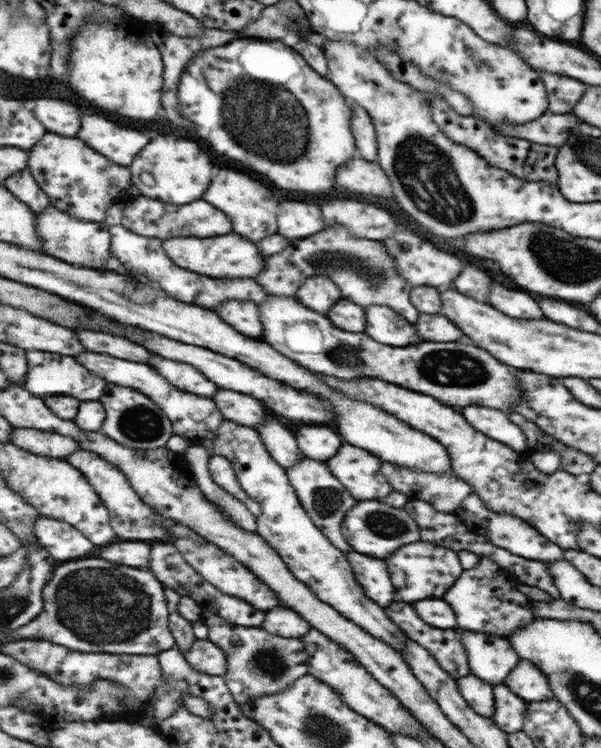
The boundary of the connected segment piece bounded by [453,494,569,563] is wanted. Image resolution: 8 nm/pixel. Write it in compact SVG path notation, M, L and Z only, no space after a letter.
M476 494L463 501L461 506L453 511L453 514L458 521L464 523L469 532L481 535L488 539L491 544L508 550L508 552L516 556L540 561L541 563L558 562L558 560L564 560L569 557L560 545L554 544L553 541L550 541L544 534L538 532L537 528L534 528L529 522L514 516L491 512Z

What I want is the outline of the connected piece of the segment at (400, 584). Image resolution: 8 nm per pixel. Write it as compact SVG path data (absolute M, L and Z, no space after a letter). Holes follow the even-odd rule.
M422 541L408 544L394 554L398 554L398 556L388 556L388 558L384 558L384 561L390 570L390 578L396 588L396 594L404 602L440 598L442 594L448 592L448 588L452 588L452 584L462 576L462 572L465 572L457 553L453 549L445 548L444 545ZM406 572L408 572L408 578L406 578Z

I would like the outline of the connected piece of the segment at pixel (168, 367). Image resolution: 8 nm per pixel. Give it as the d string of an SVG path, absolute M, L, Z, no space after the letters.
M158 356L158 360L154 360L154 366L172 382L178 384L182 390L196 392L196 394L212 396L217 394L220 389L214 382L210 382L208 376L204 376L198 368L194 368L192 364L184 364L184 362L176 362L176 360L166 360L162 356Z

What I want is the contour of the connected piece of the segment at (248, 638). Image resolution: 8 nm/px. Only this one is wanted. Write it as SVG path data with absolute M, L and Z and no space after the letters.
M214 612L206 613L203 620L209 627L209 639L226 655L228 672L223 679L237 704L276 694L309 674L310 652L304 640L282 638L262 628L246 628L244 625L227 622Z

